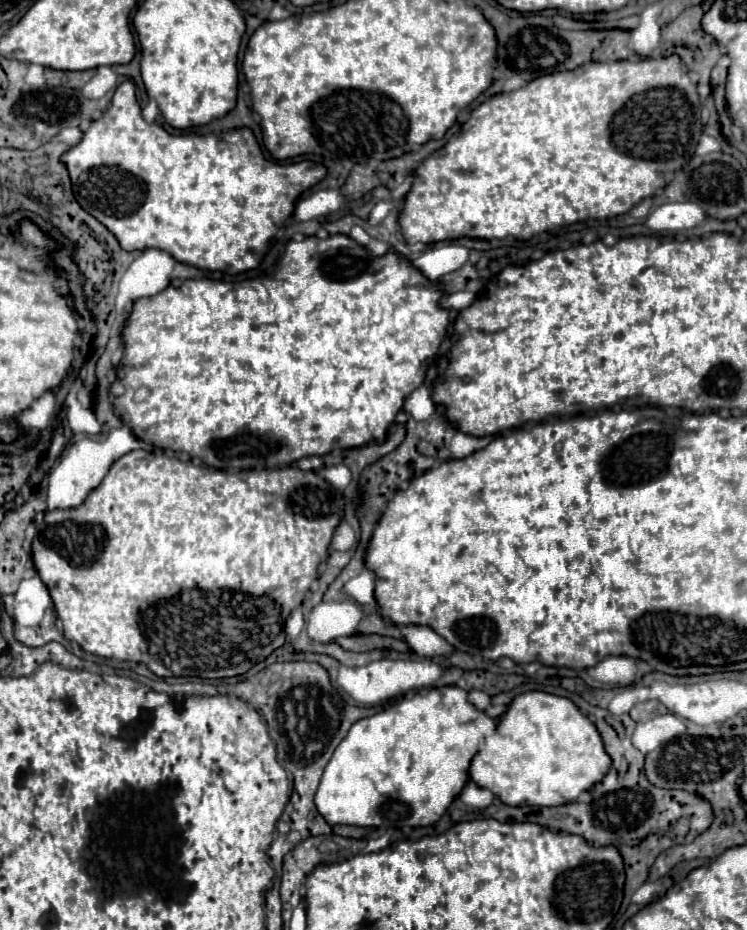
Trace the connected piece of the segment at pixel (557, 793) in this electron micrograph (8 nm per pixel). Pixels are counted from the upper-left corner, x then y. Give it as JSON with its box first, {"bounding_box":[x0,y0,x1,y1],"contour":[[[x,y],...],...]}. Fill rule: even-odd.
{"bounding_box":[471,691,609,807],"contour":[[[527,691],[517,695],[507,711],[497,719],[495,741],[487,743],[471,759],[471,779],[479,787],[489,789],[505,805],[539,805],[553,807],[565,801],[577,799],[579,793],[601,781],[609,771],[609,755],[601,745],[601,735],[593,729],[593,723],[579,713],[573,701],[557,697],[545,691]]]}

